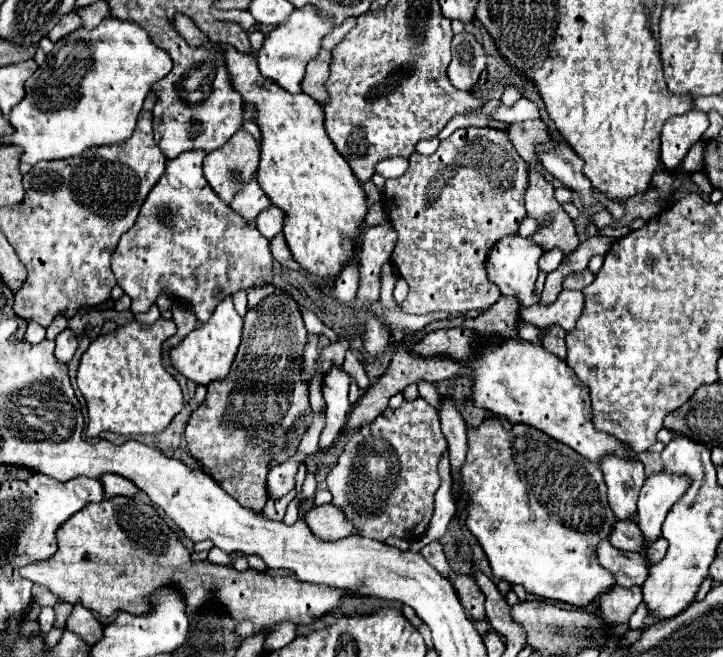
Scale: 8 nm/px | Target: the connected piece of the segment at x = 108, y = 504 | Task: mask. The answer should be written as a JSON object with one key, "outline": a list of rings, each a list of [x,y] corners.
{"outline":[[[125,496],[91,502],[81,512],[71,516],[57,530],[57,552],[45,560],[23,566],[21,576],[35,584],[45,586],[49,592],[53,592],[61,600],[71,602],[71,604],[83,604],[85,608],[101,616],[111,616],[115,610],[127,610],[127,608],[131,608],[131,612],[143,612],[145,596],[151,594],[155,588],[171,582],[183,588],[183,594],[187,596],[187,612],[199,610],[205,602],[217,602],[237,622],[243,618],[249,618],[255,624],[255,630],[263,630],[277,622],[311,624],[319,616],[335,610],[341,598],[347,594],[347,590],[301,582],[295,576],[273,576],[269,572],[261,574],[251,568],[245,572],[237,572],[233,566],[217,566],[207,560],[197,564],[189,558],[187,548],[175,538],[175,534],[163,522],[163,518],[155,512],[155,508],[143,502],[137,502],[133,498],[125,498]]]}

